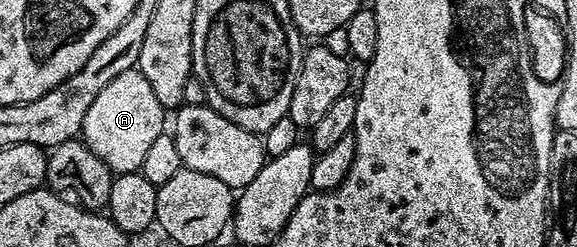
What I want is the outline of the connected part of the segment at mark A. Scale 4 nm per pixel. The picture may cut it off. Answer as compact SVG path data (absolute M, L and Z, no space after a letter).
M137 68L124 71L96 95L88 115L84 115L81 140L110 169L111 174L137 173L141 170L146 152L150 150L156 135L164 132L168 125L168 113L160 99L152 92L148 79Z

